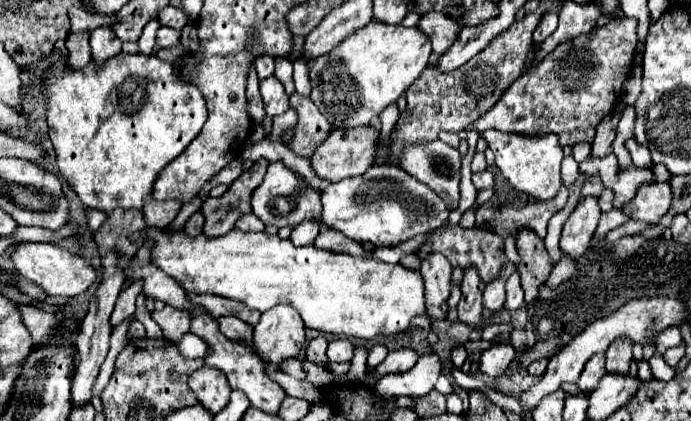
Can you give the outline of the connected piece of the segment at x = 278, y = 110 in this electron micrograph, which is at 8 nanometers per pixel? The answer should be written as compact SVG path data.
M274 76L260 80L260 94L262 94L264 110L268 116L280 116L290 108L288 94L284 92L284 86L280 84L280 80Z

